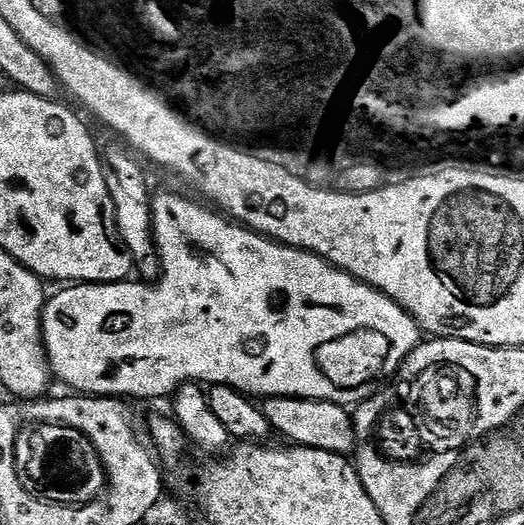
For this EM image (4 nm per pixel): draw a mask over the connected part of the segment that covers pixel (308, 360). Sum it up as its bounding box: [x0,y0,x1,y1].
[43,192,421,406]

